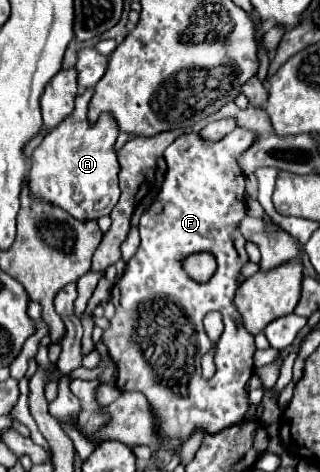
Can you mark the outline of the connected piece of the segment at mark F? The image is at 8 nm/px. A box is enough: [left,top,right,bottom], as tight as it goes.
[103,128,259,448]

